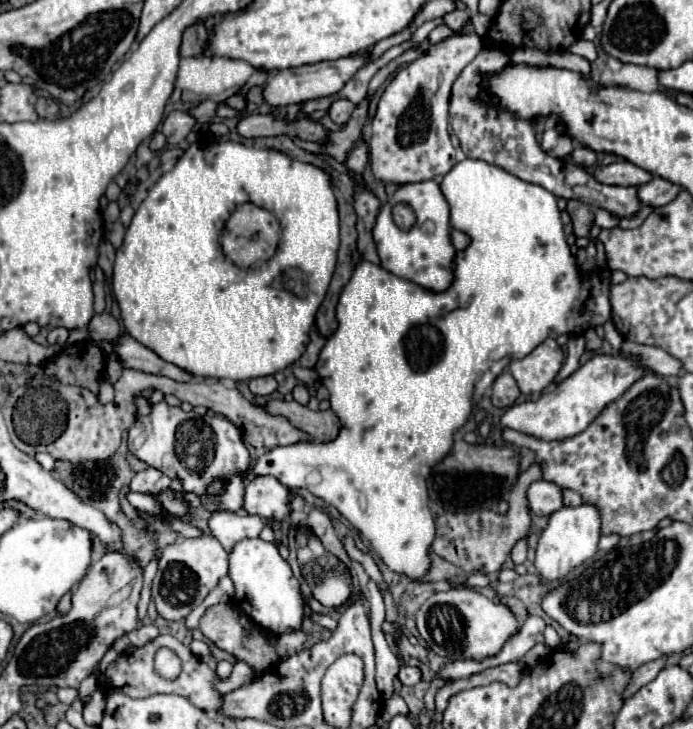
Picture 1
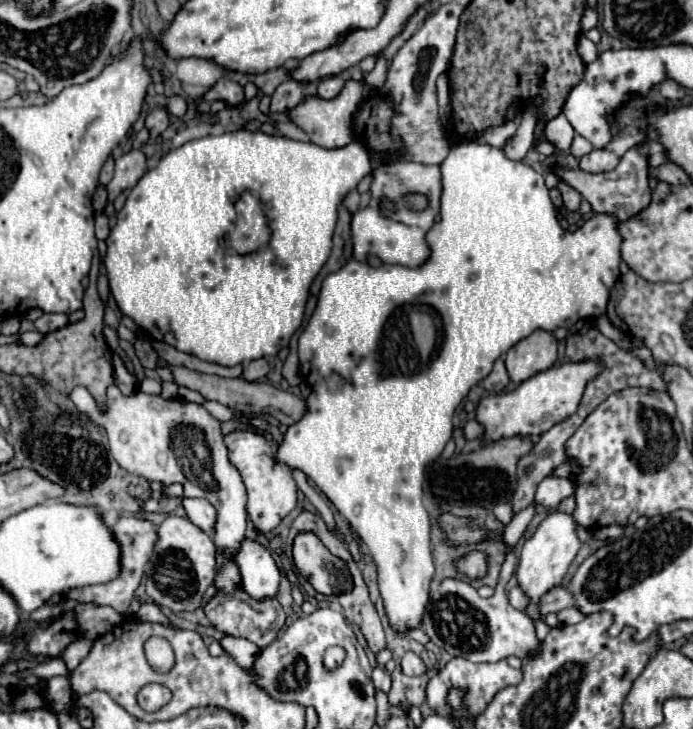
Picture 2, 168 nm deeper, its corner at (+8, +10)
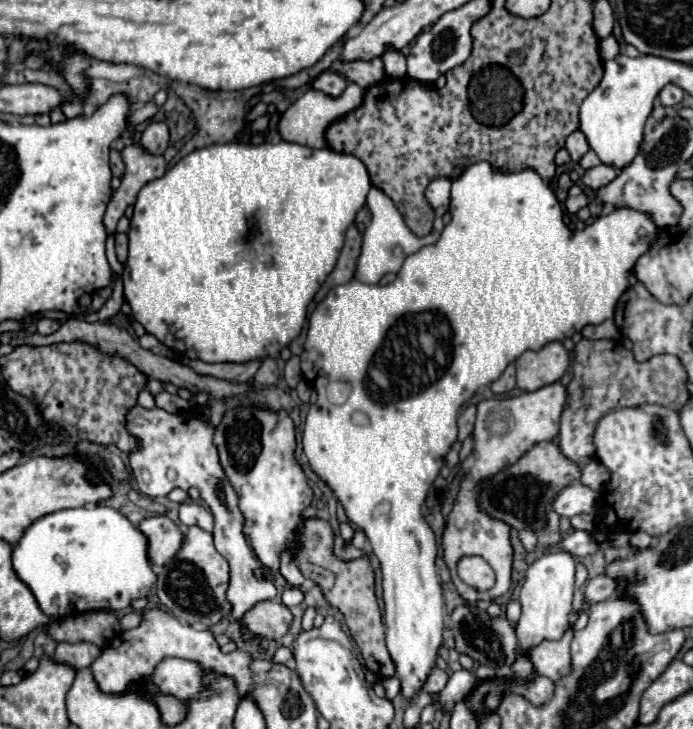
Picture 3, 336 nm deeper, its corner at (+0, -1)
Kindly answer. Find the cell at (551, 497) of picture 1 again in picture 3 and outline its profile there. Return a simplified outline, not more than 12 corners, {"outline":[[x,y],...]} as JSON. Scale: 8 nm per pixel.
{"outline":[[580,482],[566,486],[552,508],[566,518],[594,512],[596,492]]}

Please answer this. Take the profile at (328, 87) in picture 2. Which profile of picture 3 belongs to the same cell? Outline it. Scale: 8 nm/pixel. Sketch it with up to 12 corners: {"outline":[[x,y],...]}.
{"outline":[[324,72],[312,82],[316,90],[338,98],[348,86],[338,74]]}

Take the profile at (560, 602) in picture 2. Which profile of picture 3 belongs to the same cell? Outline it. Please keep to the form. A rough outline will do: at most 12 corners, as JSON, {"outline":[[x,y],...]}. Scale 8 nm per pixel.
{"outline":[[596,576],[586,584],[588,606],[614,594],[614,580]]}

